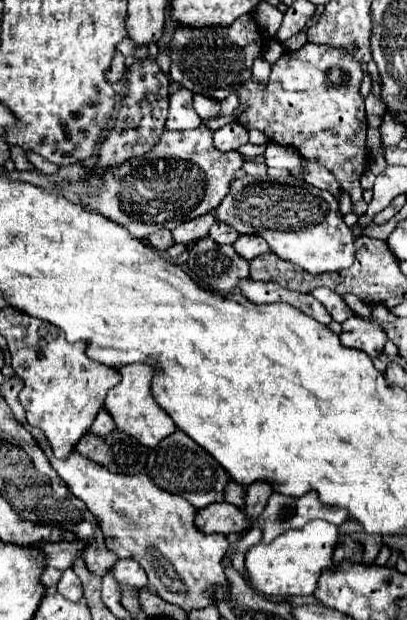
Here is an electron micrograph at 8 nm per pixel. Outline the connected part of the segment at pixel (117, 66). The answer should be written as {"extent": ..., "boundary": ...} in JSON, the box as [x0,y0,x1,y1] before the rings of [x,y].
{"extent":[110,52,124,84],"boundary":[[[120,52],[114,54],[114,60],[112,60],[110,70],[112,70],[112,84],[114,84],[114,82],[120,82],[120,80],[122,80],[120,76],[122,76],[122,72],[124,72],[124,56],[122,56]]]}

